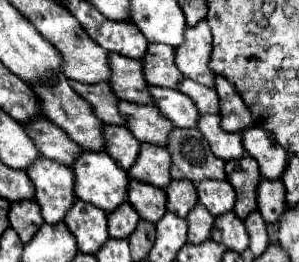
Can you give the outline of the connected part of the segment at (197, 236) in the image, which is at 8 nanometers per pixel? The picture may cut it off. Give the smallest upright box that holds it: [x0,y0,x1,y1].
[186,203,214,245]

